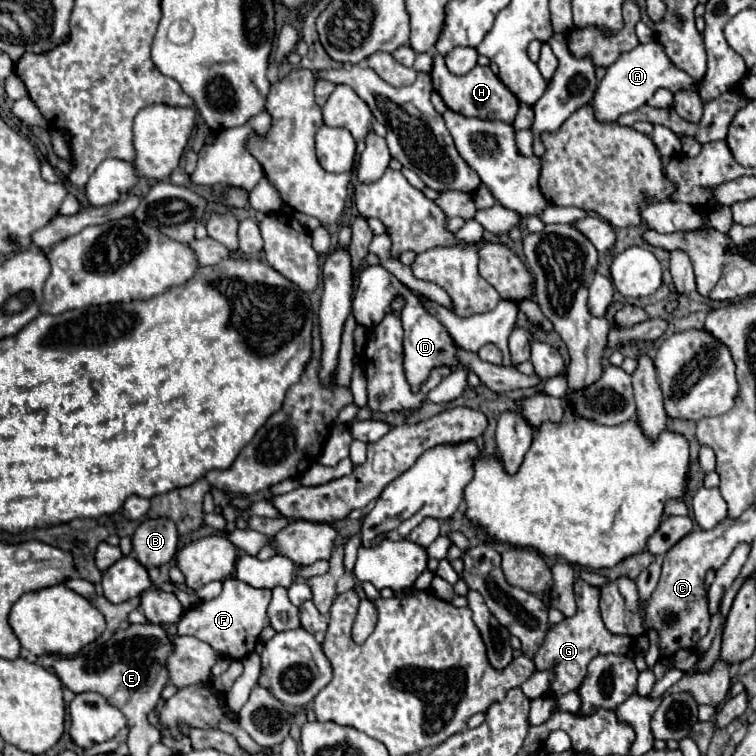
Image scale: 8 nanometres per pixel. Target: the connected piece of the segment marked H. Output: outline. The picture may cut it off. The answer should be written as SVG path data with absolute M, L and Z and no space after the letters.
M435 54L435 64L433 64L433 86L441 94L443 102L447 104L449 110L467 116L467 118L481 118L481 120L501 120L511 124L515 120L515 114L519 110L519 100L517 96L491 72L491 68L473 68L471 72L457 76L451 74L443 62L443 56Z

